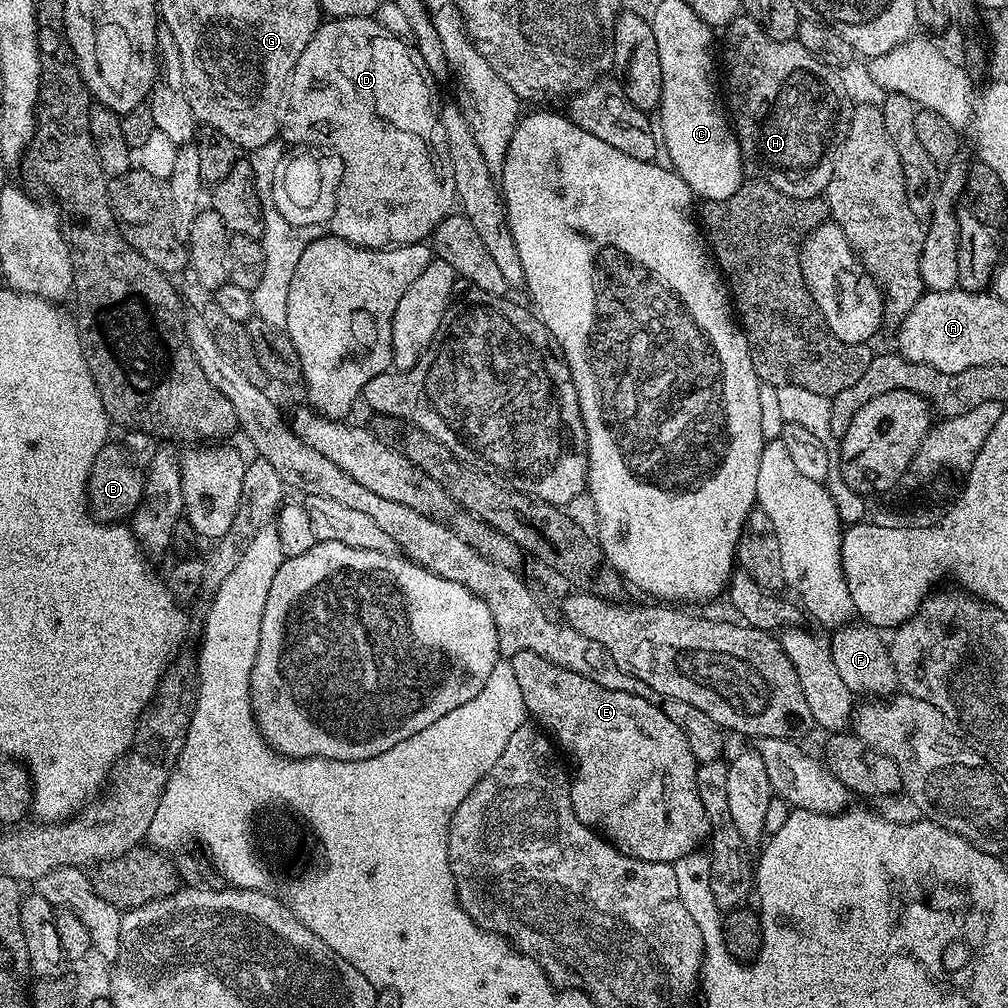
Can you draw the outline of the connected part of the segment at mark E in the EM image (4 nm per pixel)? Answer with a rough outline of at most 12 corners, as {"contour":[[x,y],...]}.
{"contour":[[533,652],[525,713],[586,827],[671,865],[709,839],[698,761],[659,704]]}

